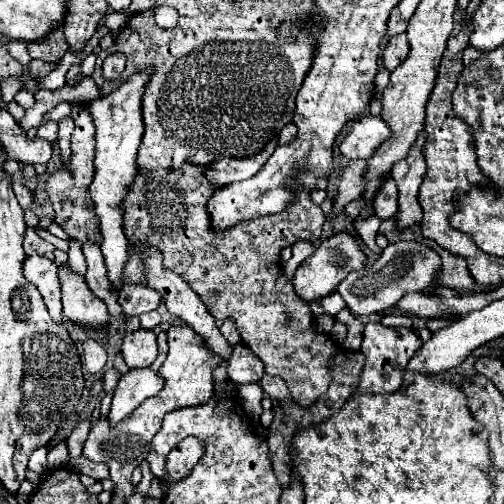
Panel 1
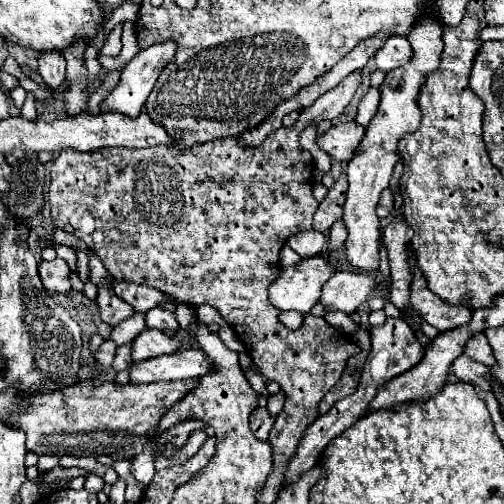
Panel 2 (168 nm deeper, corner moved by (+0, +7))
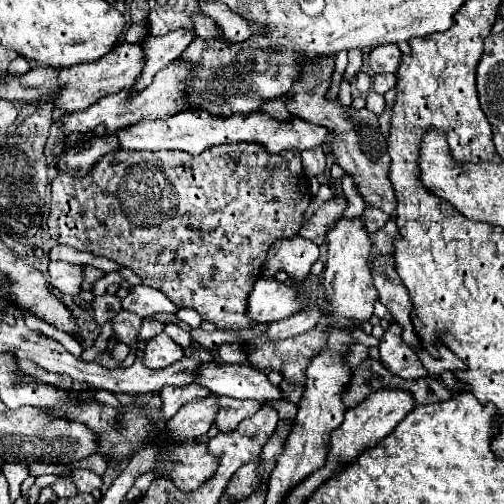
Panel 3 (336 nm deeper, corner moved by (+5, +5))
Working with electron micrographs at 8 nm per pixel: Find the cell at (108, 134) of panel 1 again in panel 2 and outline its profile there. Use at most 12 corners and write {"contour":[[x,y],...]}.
{"contour":[[176,43],[140,51],[100,103],[104,113],[138,117]]}

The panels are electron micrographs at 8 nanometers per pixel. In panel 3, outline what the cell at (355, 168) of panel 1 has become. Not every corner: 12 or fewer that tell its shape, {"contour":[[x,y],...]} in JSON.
{"contour":[[343,197],[323,203],[299,235],[321,245],[347,209]]}

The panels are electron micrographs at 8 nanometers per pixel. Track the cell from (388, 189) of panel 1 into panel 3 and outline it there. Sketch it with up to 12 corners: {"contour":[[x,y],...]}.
{"contour":[[377,207],[363,211],[367,233],[381,229],[389,217]]}

